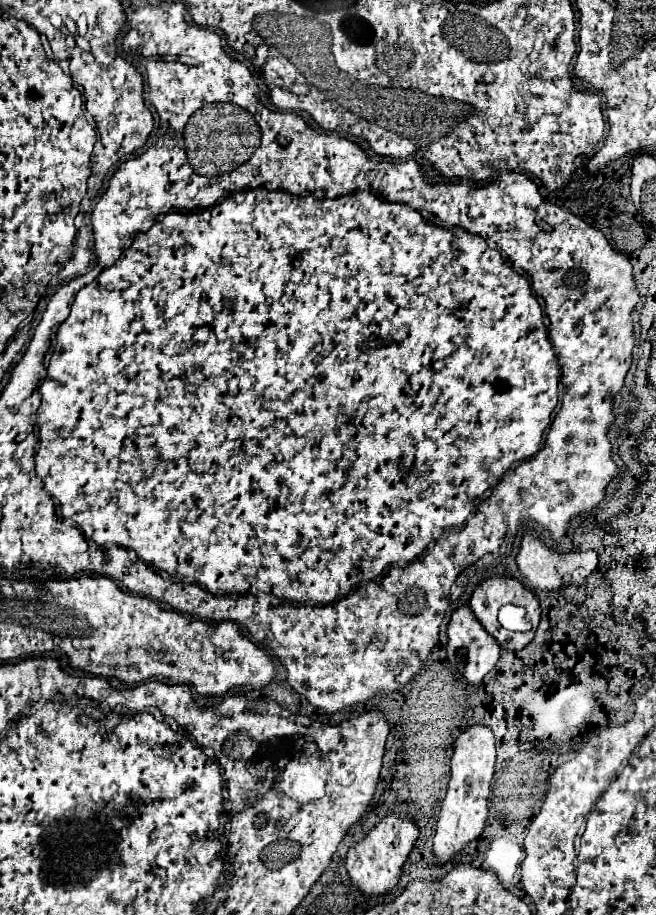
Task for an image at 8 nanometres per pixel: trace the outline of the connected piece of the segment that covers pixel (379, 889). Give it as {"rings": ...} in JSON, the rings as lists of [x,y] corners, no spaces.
{"rings":[[[396,815],[384,817],[358,845],[354,845],[348,851],[346,869],[348,869],[352,885],[356,885],[358,891],[364,893],[366,897],[390,893],[402,877],[402,867],[416,839],[418,839],[418,829],[408,817],[396,817]]]}

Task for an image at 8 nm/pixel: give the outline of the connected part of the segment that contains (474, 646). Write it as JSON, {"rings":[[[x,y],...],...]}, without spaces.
{"rings":[[[468,605],[456,609],[450,617],[450,623],[448,623],[448,645],[446,645],[446,655],[448,655],[448,661],[452,665],[458,665],[458,673],[466,679],[468,685],[480,685],[482,679],[494,669],[494,665],[498,663],[500,659],[500,647],[498,643],[494,641],[494,637],[490,637],[482,625],[478,623],[478,619],[474,617],[472,609]]]}

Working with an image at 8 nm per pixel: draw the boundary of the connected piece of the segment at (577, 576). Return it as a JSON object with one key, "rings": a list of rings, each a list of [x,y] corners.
{"rings":[[[526,531],[516,561],[518,561],[520,573],[528,579],[530,587],[532,589],[542,589],[542,591],[560,589],[564,583],[582,585],[588,579],[588,575],[598,567],[598,555],[594,551],[572,551],[572,553],[560,555],[560,553],[550,551],[540,539],[534,537],[532,531]]]}

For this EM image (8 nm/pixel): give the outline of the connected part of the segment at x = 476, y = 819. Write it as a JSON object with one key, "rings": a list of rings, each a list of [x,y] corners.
{"rings":[[[476,725],[464,731],[454,743],[454,757],[450,765],[450,781],[448,793],[442,801],[436,835],[434,835],[434,857],[436,865],[446,865],[454,855],[458,855],[472,839],[480,837],[486,827],[488,819],[488,795],[490,795],[490,781],[494,775],[494,735],[488,727]]]}

